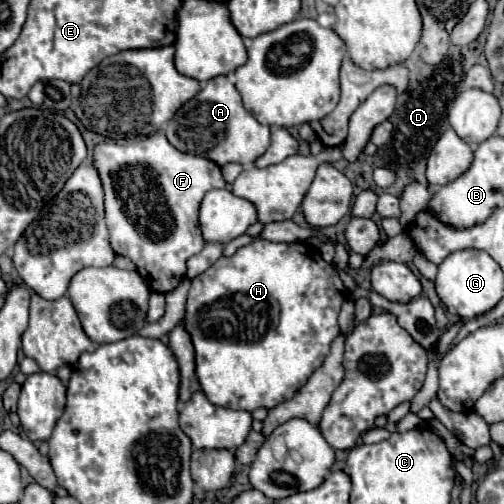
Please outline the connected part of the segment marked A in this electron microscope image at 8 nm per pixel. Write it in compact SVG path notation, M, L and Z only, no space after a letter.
M215 76L205 82L203 90L185 102L167 122L165 136L177 150L209 158L219 166L229 162L237 162L245 168L253 166L253 162L269 148L269 126L259 124L255 116L243 108L241 96L227 76Z

